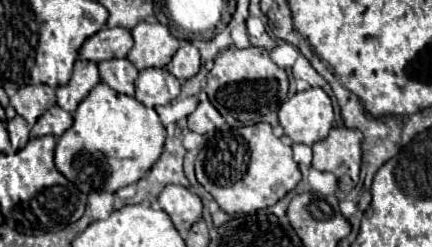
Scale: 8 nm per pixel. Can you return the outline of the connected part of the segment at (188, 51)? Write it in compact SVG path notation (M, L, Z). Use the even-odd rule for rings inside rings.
M187 42L175 52L173 60L167 64L167 70L179 80L187 80L199 72L199 64L199 50L191 42Z

